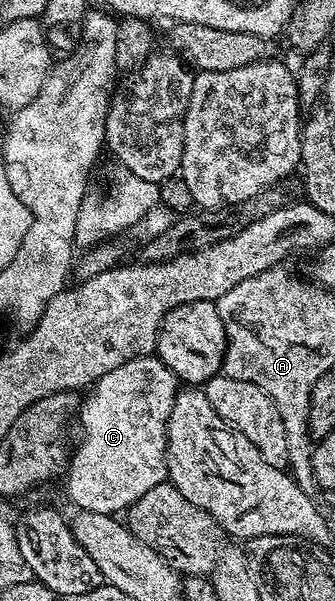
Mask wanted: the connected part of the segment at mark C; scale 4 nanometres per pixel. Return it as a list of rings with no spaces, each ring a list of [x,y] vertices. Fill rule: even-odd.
[[[139,355],[129,359],[120,365],[120,369],[104,373],[104,377],[93,384],[89,392],[91,395],[81,400],[76,415],[76,420],[82,426],[82,440],[70,459],[70,468],[66,467],[64,471],[66,495],[75,503],[78,511],[117,516],[129,509],[137,499],[144,497],[148,489],[156,489],[156,485],[167,482],[166,426],[179,390],[178,376],[154,355]]]

